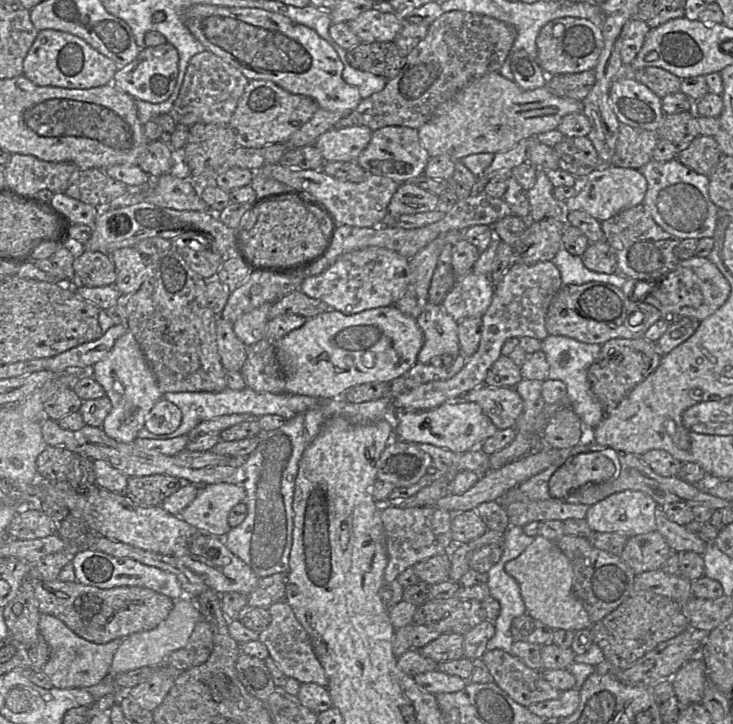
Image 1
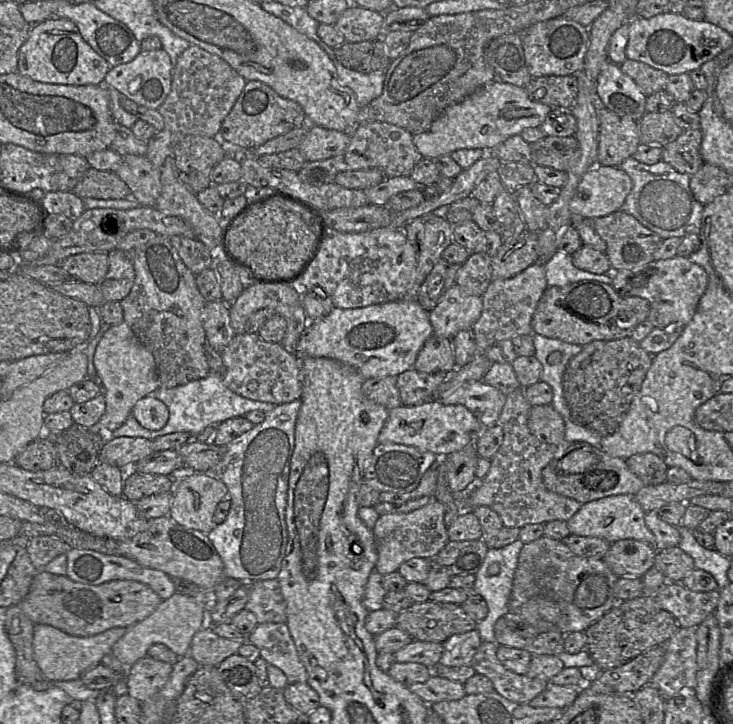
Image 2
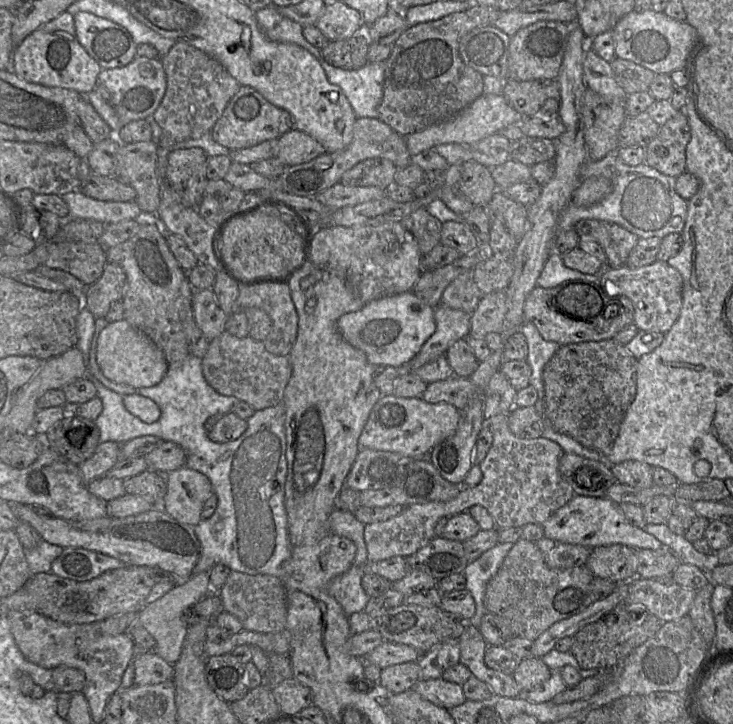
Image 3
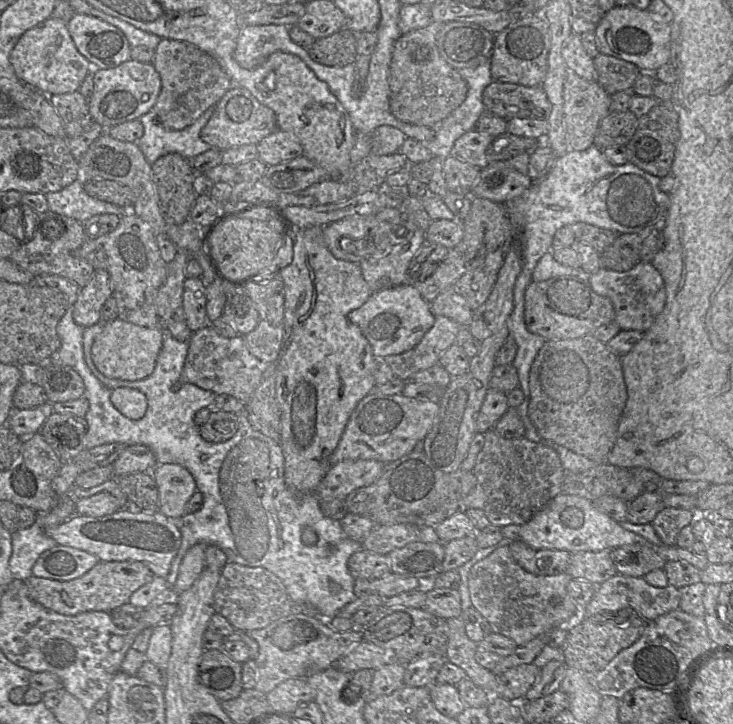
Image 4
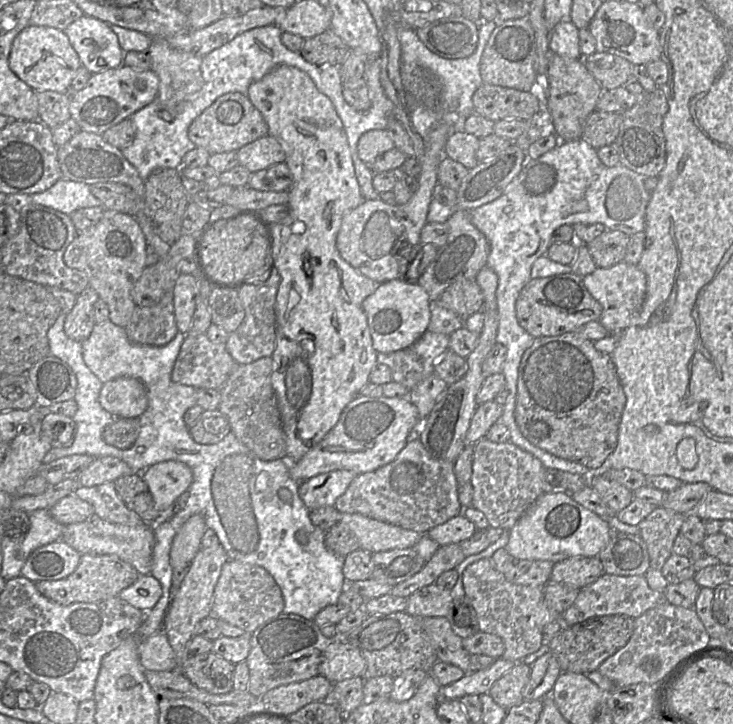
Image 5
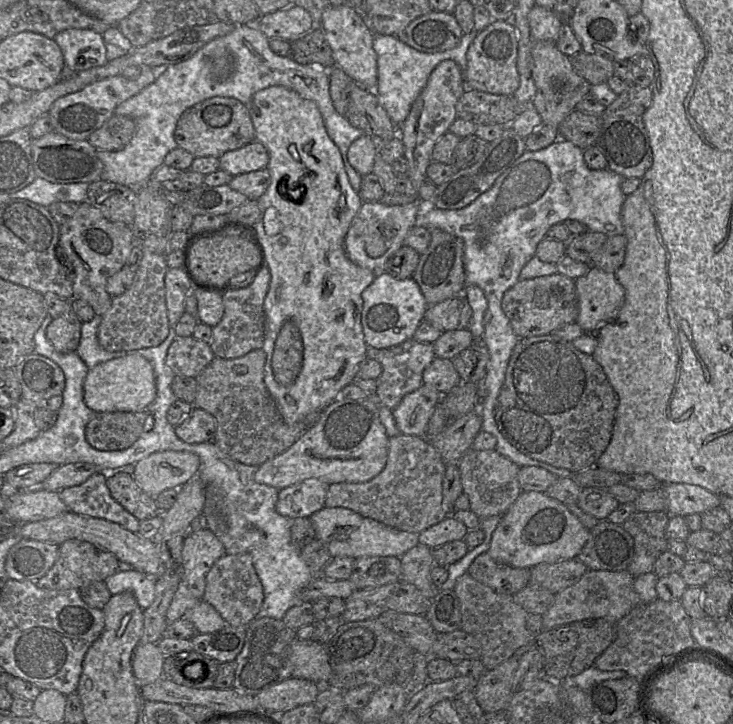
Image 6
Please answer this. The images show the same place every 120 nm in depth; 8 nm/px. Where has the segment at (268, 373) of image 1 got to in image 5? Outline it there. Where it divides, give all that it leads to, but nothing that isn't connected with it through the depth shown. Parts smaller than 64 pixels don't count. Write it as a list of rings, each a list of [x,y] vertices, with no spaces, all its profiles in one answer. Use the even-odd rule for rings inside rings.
[[[205,333],[187,335],[176,358],[172,380],[196,389],[219,390],[237,365],[225,343],[214,343]]]

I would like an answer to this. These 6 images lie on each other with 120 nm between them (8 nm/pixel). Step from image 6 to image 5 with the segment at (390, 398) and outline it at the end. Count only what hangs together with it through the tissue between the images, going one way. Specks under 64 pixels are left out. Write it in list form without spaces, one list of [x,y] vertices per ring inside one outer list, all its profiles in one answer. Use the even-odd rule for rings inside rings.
[[[426,331],[404,349],[377,353],[377,362],[390,368],[393,381],[412,390],[433,373],[436,361],[448,346],[449,335]]]

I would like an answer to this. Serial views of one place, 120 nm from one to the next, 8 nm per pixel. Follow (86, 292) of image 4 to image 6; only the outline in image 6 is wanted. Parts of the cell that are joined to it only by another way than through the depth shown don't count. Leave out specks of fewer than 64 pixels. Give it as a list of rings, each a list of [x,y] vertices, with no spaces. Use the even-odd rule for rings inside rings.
[[[71,309],[51,321],[46,329],[46,338],[59,353],[75,352],[80,343],[81,325],[82,322]]]

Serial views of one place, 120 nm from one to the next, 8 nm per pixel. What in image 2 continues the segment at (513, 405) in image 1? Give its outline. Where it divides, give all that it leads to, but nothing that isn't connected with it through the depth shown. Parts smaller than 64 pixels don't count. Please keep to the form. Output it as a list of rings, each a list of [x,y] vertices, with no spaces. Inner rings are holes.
[[[481,380],[465,382],[454,390],[442,392],[438,400],[445,405],[465,406],[483,428],[491,428],[498,425],[506,397],[500,390]]]

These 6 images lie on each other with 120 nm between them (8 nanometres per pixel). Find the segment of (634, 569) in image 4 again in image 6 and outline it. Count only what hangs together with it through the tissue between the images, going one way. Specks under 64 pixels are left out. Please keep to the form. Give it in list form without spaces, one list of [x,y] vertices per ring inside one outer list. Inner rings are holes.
[[[601,520],[589,532],[588,541],[575,558],[580,560],[588,570],[627,570],[634,556],[634,540],[622,525]]]

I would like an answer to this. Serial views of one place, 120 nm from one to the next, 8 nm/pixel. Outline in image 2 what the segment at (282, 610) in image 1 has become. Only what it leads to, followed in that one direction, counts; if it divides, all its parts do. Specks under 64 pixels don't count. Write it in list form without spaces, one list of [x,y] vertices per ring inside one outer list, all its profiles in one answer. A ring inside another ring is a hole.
[[[286,623],[258,624],[252,633],[247,636],[247,641],[258,648],[261,658],[280,669],[286,675],[289,683],[307,683],[307,671],[299,659]]]

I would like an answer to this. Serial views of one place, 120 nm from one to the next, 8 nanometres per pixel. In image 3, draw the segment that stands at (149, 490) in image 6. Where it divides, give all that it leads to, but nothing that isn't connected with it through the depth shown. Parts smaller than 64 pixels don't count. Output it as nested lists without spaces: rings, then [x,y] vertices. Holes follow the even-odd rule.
[[[186,466],[166,473],[165,479],[167,493],[161,508],[178,522],[196,526],[204,503],[214,493],[210,480]]]

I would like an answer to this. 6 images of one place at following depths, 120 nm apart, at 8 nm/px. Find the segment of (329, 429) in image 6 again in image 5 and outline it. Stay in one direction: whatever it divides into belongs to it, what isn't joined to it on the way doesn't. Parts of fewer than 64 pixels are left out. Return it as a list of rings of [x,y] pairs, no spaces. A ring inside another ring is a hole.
[[[358,395],[344,408],[337,424],[318,444],[297,462],[290,462],[289,475],[293,480],[303,482],[319,474],[335,470],[351,470],[357,475],[374,471],[397,457],[407,441],[412,439],[423,420],[416,406],[407,399]]]

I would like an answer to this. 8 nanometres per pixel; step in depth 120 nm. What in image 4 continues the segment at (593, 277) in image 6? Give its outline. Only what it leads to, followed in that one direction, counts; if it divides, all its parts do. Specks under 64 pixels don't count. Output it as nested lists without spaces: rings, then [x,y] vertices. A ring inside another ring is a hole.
[[[638,262],[628,271],[615,271],[602,268],[591,274],[593,290],[609,298],[615,309],[615,323],[622,330],[645,332],[662,312],[666,304],[666,288],[660,272],[651,262]]]

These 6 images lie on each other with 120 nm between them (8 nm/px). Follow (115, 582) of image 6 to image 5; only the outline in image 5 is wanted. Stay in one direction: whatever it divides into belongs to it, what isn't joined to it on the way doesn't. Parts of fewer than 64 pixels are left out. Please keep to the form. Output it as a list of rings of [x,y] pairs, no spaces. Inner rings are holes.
[[[140,575],[129,587],[123,589],[118,597],[144,613],[152,610],[162,596],[162,586],[152,575]]]

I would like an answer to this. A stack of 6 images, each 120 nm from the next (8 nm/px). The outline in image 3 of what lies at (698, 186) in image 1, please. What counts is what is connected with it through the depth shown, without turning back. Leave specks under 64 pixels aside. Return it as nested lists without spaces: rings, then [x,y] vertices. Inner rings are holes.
[[[609,153],[599,161],[587,161],[580,173],[582,180],[593,176],[606,177],[613,183],[614,190],[591,206],[576,206],[571,202],[560,216],[558,231],[575,228],[575,224],[582,219],[596,219],[622,226],[639,238],[663,238],[670,233],[682,232],[687,218],[688,201],[676,192],[675,177],[664,175],[645,164],[626,165],[616,153]]]

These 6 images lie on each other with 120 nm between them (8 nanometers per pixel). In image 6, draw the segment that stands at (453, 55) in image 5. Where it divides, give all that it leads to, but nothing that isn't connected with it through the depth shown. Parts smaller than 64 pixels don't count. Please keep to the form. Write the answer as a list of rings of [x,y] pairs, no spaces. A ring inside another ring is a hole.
[[[431,11],[395,36],[417,51],[439,53],[456,47],[464,33],[452,13]]]

